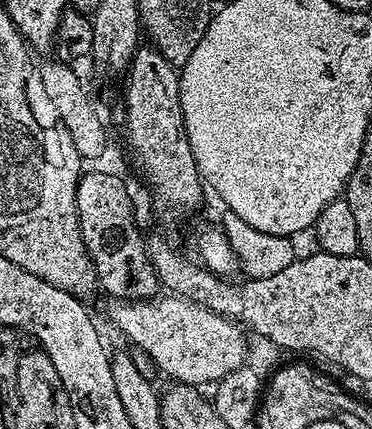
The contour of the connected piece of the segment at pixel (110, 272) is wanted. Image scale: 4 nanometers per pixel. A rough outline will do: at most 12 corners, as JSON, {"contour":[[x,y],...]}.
{"contour":[[111,171],[79,176],[81,237],[115,301],[156,298],[131,195]]}

